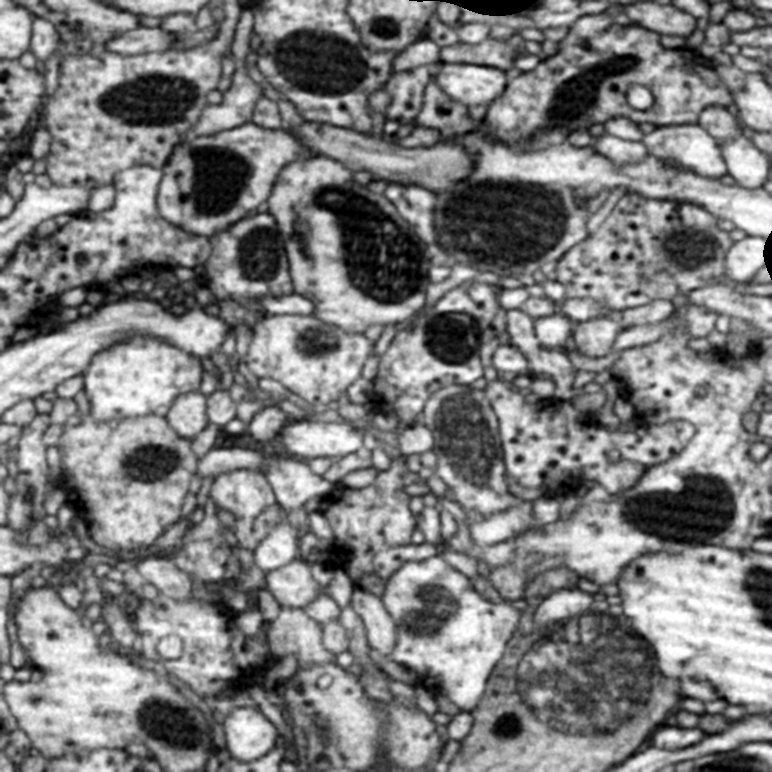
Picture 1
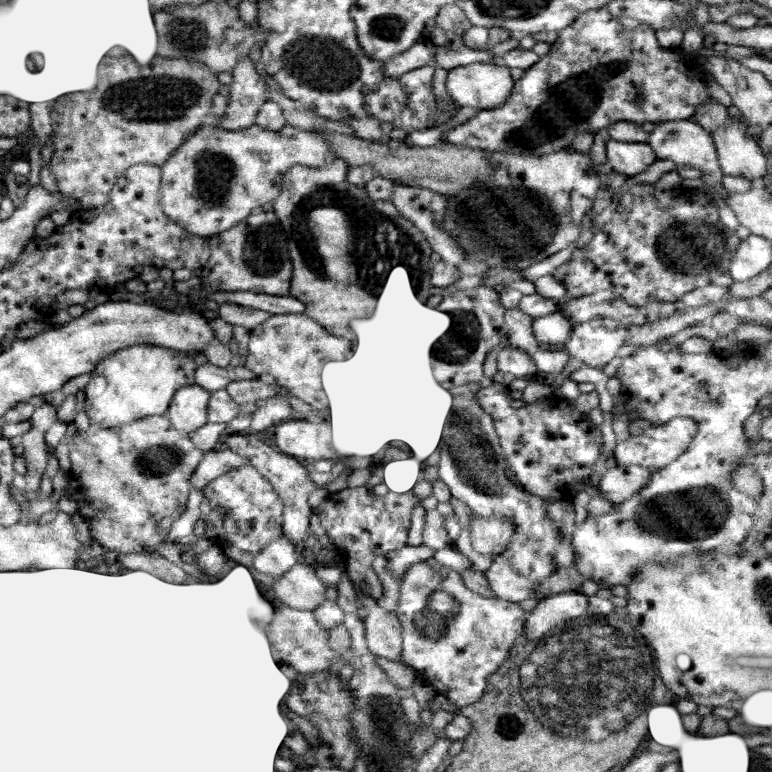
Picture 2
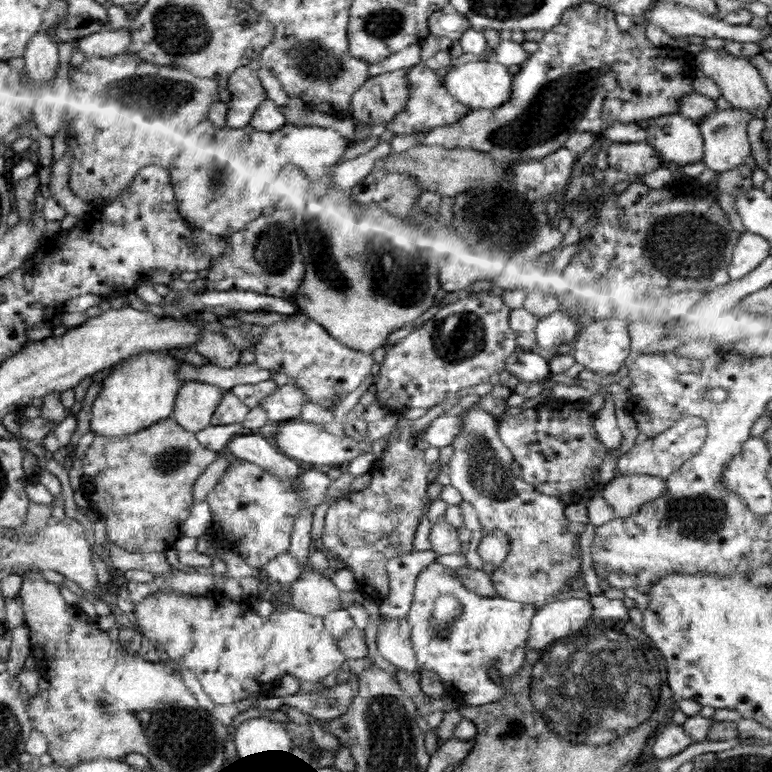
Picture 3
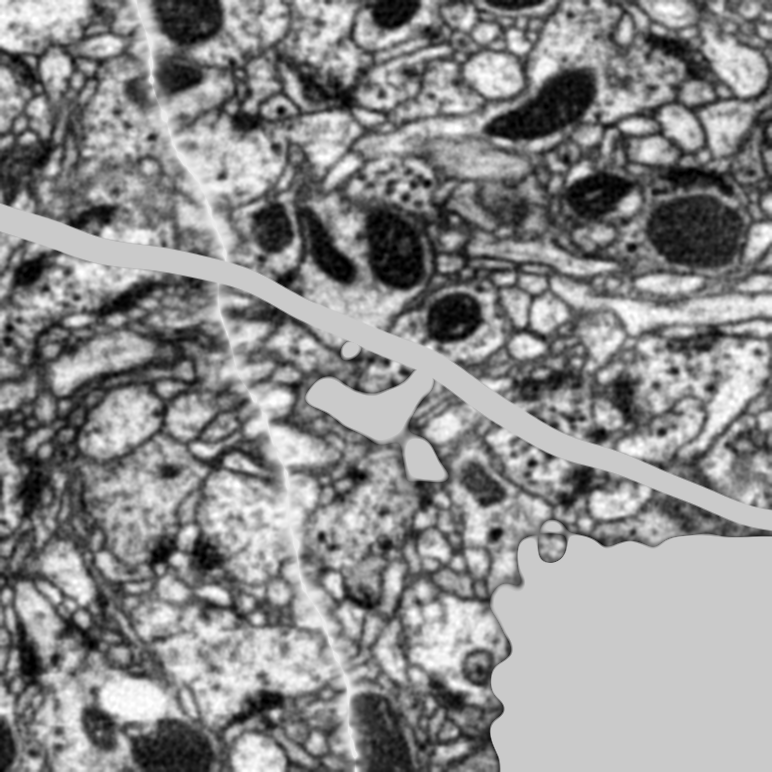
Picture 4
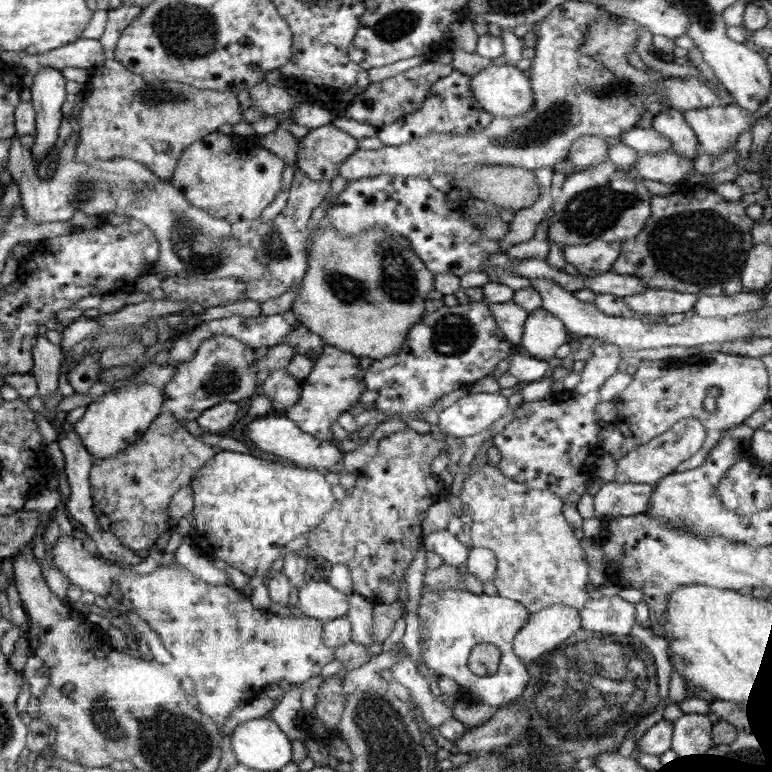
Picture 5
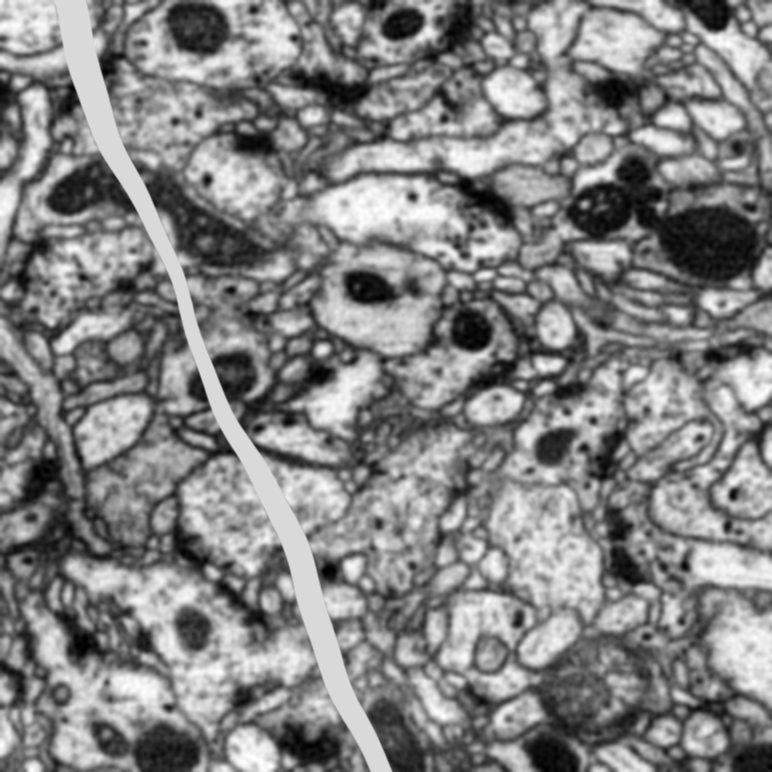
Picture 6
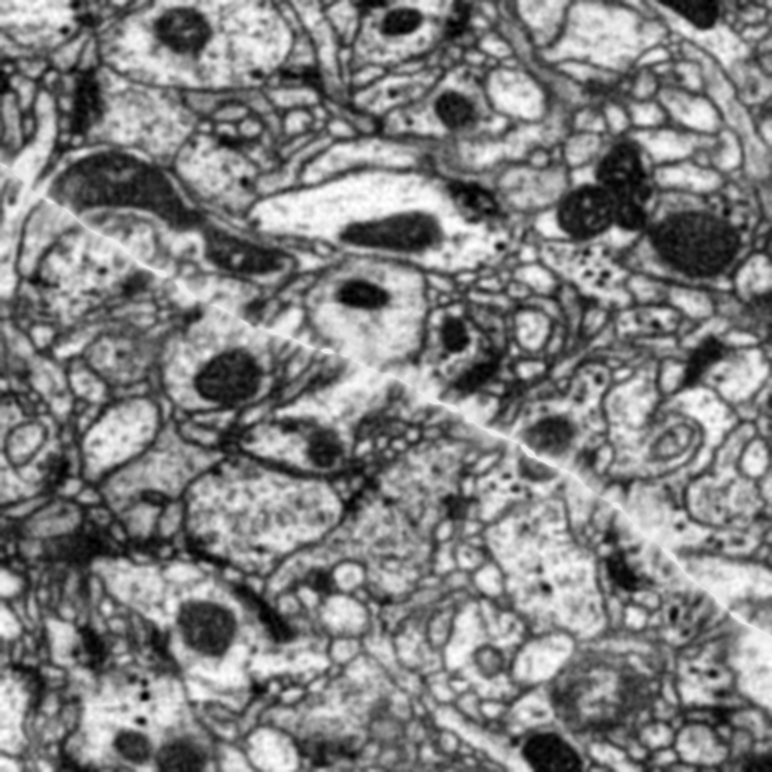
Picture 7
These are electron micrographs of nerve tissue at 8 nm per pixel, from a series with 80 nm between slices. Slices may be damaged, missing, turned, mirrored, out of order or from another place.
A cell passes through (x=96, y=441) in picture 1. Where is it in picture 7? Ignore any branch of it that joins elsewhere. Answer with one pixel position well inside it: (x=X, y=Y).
(x=171, y=465)

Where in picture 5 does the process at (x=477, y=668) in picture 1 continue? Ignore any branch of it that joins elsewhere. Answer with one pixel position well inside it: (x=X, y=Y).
(x=455, y=620)

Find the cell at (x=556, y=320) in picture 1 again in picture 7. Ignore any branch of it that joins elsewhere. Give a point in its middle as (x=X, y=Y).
(x=532, y=327)

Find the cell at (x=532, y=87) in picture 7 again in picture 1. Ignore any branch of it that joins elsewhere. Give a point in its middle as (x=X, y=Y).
(x=476, y=85)

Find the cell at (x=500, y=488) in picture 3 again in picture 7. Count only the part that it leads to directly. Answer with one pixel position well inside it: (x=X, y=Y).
(x=554, y=581)

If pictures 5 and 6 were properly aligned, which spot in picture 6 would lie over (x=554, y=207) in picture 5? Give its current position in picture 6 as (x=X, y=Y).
(x=563, y=203)

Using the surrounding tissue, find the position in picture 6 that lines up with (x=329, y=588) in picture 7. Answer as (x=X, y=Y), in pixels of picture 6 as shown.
(x=335, y=581)

